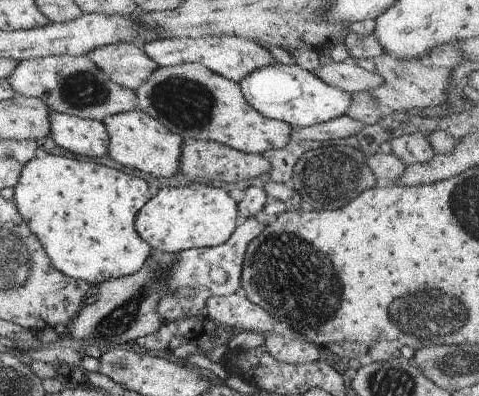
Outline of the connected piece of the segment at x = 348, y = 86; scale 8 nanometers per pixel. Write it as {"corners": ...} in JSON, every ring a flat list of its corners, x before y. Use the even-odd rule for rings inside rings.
{"corners":[[352,61,321,65,315,73,323,82,344,91,358,93,372,91,384,83,380,75,365,70]]}

